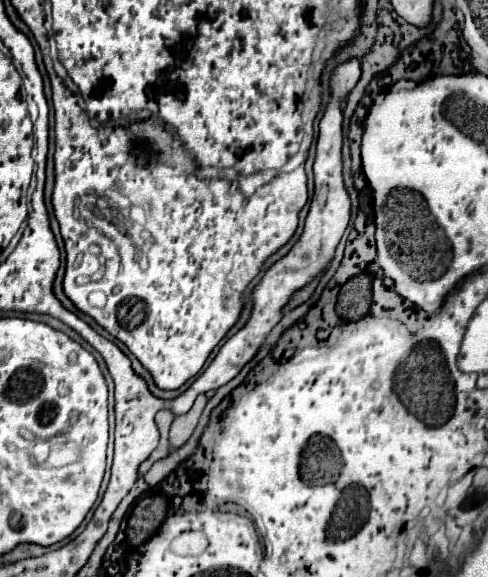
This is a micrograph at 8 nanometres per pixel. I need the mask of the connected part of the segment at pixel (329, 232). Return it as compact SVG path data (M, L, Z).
M357 60L341 64L337 68L337 72L333 74L333 80L331 80L333 96L331 96L327 112L323 114L323 120L319 124L317 156L315 156L315 164L313 164L315 194L313 194L311 208L309 208L309 214L307 214L307 220L305 220L303 236L299 238L299 242L293 246L293 250L285 258L281 258L277 264L273 264L265 272L261 284L255 288L255 292L253 292L255 306L253 306L253 312L251 312L251 318L249 318L247 326L225 342L225 346L219 350L215 360L211 362L211 366L191 384L191 388L187 392L183 392L179 398L175 398L171 402L159 400L157 408L169 408L173 414L185 414L193 406L197 394L203 394L207 390L217 390L223 384L227 384L229 380L233 380L243 370L243 366L257 354L257 350L265 342L267 334L279 324L279 320L283 318L281 310L291 300L291 296L297 290L305 288L315 276L319 276L331 264L331 260L335 256L335 250L337 250L337 244L339 244L339 240L341 240L341 236L343 236L343 232L345 232L345 228L349 224L349 218L351 218L351 200L349 200L349 194L347 194L345 184L343 184L343 156L341 156L343 114L341 114L339 102L357 84L359 76L361 76L361 66L359 66Z

